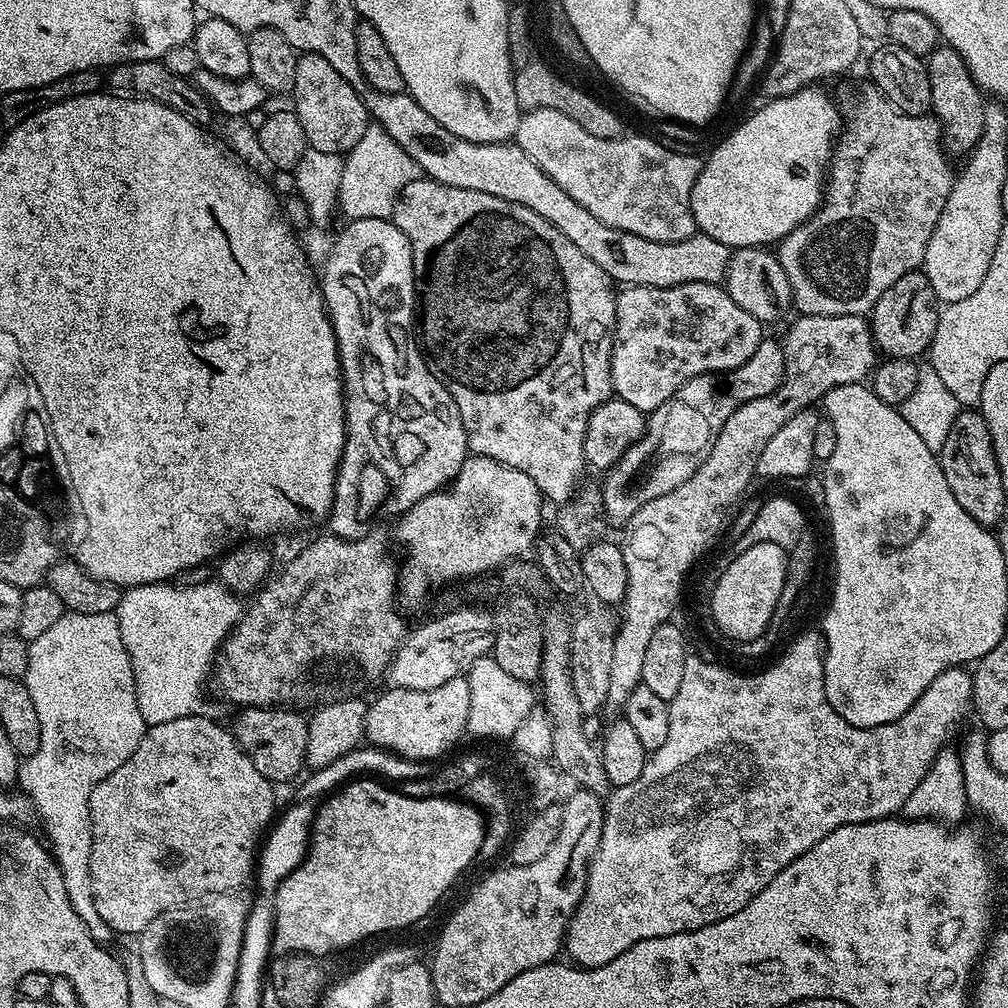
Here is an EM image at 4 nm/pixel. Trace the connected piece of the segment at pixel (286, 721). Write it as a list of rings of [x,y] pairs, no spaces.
[[[244,706],[237,711],[240,713],[236,716],[234,735],[240,743],[240,749],[252,759],[254,766],[258,766],[262,778],[272,781],[276,786],[281,786],[287,780],[295,781],[305,771],[308,758],[307,719],[290,709],[288,706]]]

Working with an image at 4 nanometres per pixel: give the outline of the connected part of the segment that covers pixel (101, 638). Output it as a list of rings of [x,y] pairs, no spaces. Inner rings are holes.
[[[65,611],[64,616],[58,618],[58,622],[54,622],[54,626],[50,626],[50,630],[46,630],[39,638],[34,638],[29,643],[28,665],[22,679],[26,690],[30,690],[30,698],[34,698],[34,710],[38,710],[40,745],[33,756],[27,757],[23,761],[18,784],[22,789],[23,795],[32,801],[32,806],[38,815],[38,820],[40,816],[45,830],[48,831],[49,838],[52,839],[53,845],[51,844],[51,847],[54,849],[56,861],[60,864],[62,879],[66,882],[66,894],[70,894],[70,906],[74,906],[74,914],[78,914],[78,918],[82,918],[82,922],[86,922],[86,930],[90,930],[90,934],[95,940],[98,942],[108,942],[108,939],[113,939],[114,933],[112,928],[102,920],[102,914],[98,912],[98,906],[95,905],[94,882],[90,872],[90,850],[92,849],[90,794],[94,794],[94,786],[98,786],[98,782],[102,782],[102,778],[114,774],[114,770],[118,770],[118,766],[122,766],[122,762],[129,760],[134,754],[134,750],[138,750],[138,742],[142,742],[146,731],[146,725],[142,718],[142,710],[138,710],[138,694],[134,686],[134,670],[130,662],[130,654],[126,650],[126,646],[122,646],[122,630],[118,630],[118,622],[115,615],[111,612],[106,614],[78,614],[77,612]]]

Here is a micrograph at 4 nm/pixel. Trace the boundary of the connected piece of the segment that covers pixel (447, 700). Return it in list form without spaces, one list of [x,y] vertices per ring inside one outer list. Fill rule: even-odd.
[[[467,675],[450,678],[438,690],[388,688],[369,703],[364,716],[364,740],[373,748],[383,748],[395,756],[436,762],[468,732],[470,686]]]

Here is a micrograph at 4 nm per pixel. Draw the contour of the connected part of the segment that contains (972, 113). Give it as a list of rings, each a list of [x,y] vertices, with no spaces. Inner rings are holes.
[[[937,46],[926,57],[928,77],[930,78],[930,112],[940,122],[942,143],[953,157],[963,157],[971,152],[982,134],[984,121],[985,93],[974,82],[964,59],[958,50],[947,46]]]

